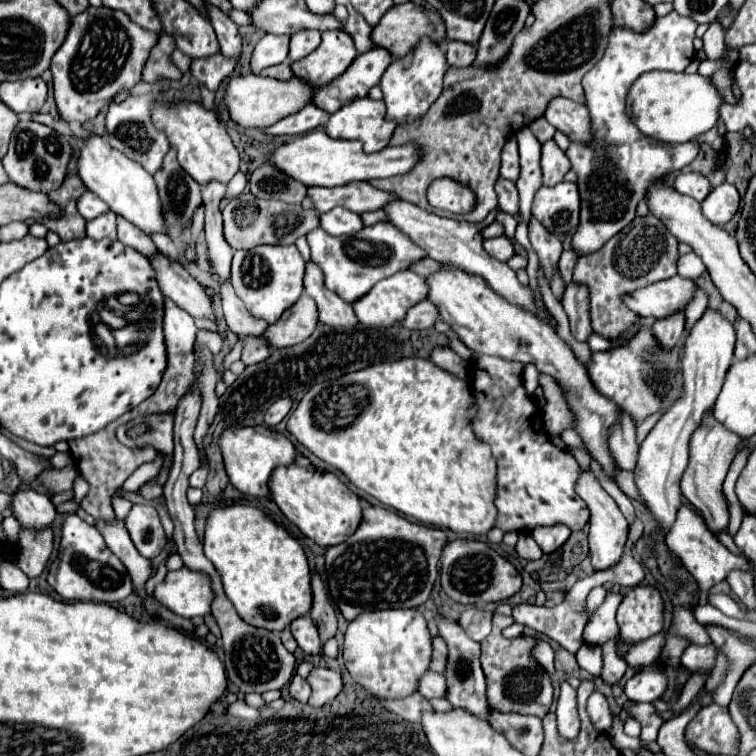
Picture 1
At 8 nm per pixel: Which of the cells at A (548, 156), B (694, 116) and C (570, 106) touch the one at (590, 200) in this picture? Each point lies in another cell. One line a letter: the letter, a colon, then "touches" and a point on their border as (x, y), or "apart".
A: touches (568, 160)
B: touches (636, 124)
C: touches (589, 126)

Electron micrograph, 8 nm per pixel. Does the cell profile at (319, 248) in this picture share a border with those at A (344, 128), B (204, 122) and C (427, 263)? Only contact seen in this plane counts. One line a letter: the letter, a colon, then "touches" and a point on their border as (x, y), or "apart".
A: apart
B: apart
C: touches (415, 260)

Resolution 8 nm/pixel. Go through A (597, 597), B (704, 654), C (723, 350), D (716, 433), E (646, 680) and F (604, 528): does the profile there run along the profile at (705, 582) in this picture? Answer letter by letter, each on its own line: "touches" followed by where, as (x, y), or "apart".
A: apart
B: apart
C: touches (674, 521)
D: touches (708, 529)
E: apart
F: apart

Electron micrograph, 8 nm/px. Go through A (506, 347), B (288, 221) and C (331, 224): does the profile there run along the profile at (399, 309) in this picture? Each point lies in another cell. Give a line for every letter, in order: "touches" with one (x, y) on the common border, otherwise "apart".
A: touches (425, 287)
B: apart
C: apart

